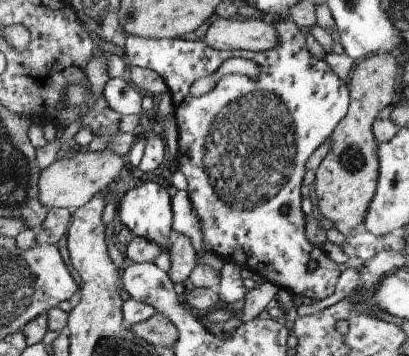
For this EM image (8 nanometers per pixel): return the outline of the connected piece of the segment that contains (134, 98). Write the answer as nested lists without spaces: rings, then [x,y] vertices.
[[[126,77],[110,78],[103,89],[103,94],[109,107],[117,112],[144,113],[141,106],[142,97]]]

